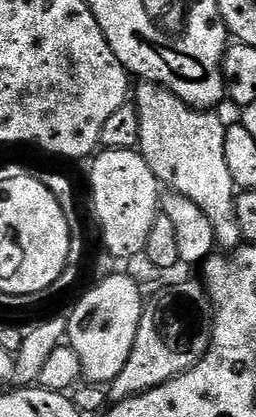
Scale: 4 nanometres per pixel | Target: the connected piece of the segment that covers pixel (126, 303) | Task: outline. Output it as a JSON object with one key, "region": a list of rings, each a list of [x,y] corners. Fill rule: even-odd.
{"region":[[[126,272],[119,273],[119,276],[109,276],[102,284],[97,284],[77,305],[73,308],[73,313],[68,313],[69,335],[67,343],[75,350],[81,363],[82,377],[90,385],[108,385],[123,370],[127,364],[127,358],[131,354],[131,346],[134,345],[135,334],[138,332],[139,322],[142,320],[144,312],[145,297],[143,298],[142,285],[137,280],[130,278]]]}

